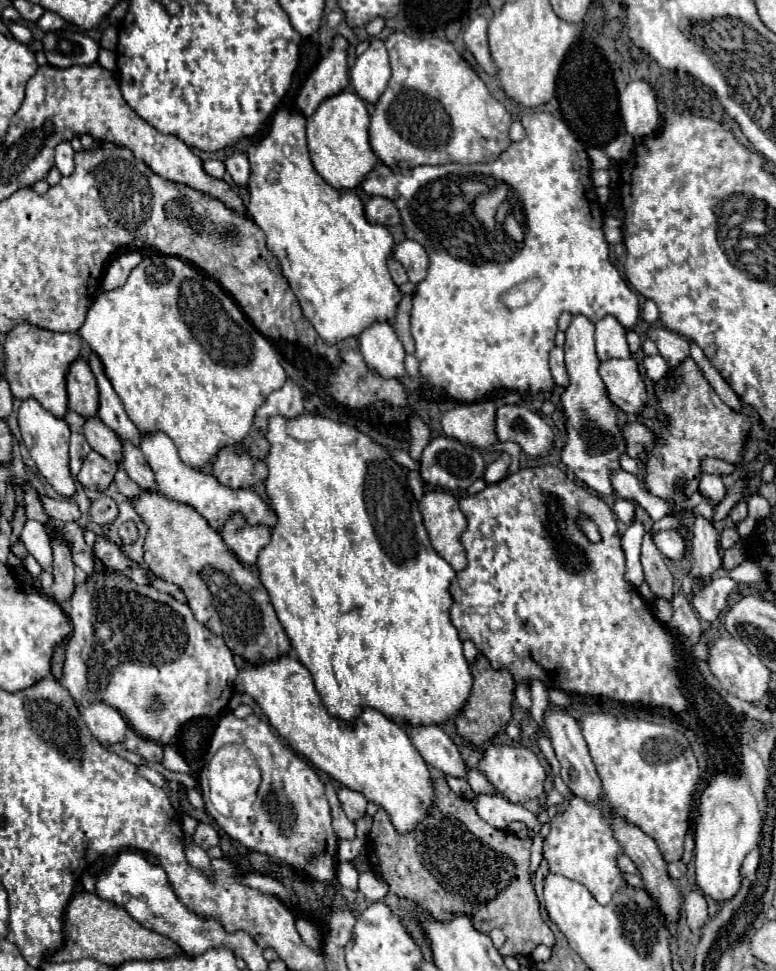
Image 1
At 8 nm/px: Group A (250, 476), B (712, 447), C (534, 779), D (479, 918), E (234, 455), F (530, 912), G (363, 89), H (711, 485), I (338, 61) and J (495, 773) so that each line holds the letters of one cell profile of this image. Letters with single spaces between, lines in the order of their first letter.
A E
B
C J
D F
G
H
I

